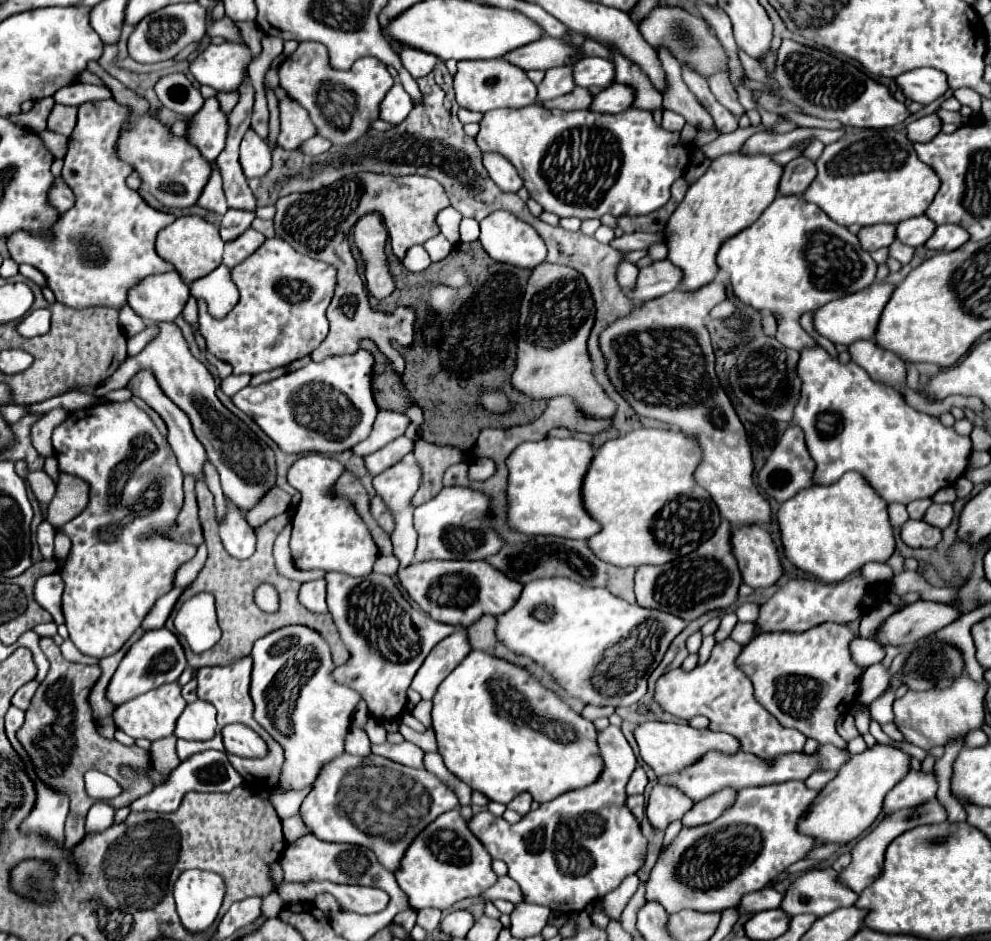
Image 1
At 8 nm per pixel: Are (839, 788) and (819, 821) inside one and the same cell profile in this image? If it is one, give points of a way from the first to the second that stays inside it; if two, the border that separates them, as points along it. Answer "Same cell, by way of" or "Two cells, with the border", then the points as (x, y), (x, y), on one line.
Same cell, by way of (834, 806)

